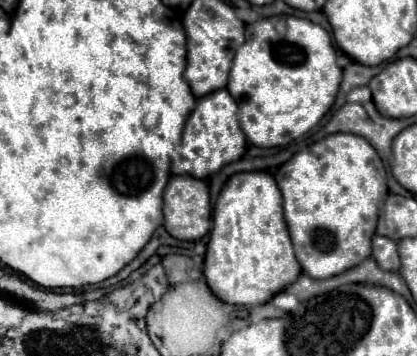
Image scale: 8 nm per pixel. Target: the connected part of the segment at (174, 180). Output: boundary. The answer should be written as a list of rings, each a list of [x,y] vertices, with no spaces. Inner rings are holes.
[[[173,175],[165,187],[165,229],[171,237],[181,241],[195,241],[209,233],[211,229],[211,197],[209,187],[201,179],[193,179],[191,175]]]

